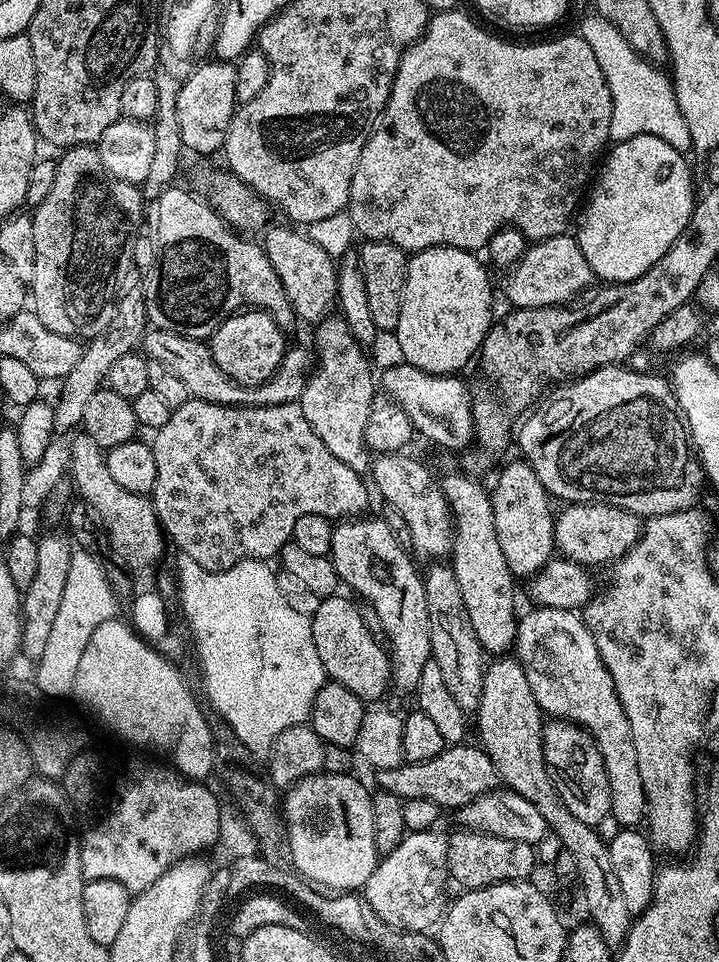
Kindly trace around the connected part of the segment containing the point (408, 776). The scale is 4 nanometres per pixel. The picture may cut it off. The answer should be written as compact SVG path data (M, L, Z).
M465 742L445 747L444 752L438 754L438 758L430 758L430 762L414 762L413 764L405 762L399 764L397 768L379 770L379 791L398 794L398 798L405 802L410 800L428 800L431 804L438 805L442 810L448 810L448 808L449 810L455 810L466 806L474 798L493 791L498 784L496 767L492 765L484 749L479 746L473 746L473 748L471 748L470 744L471 743Z

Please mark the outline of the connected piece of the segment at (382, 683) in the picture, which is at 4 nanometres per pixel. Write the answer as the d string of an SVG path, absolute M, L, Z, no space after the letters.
M343 594L326 596L310 619L314 647L318 649L318 658L322 658L325 677L346 686L346 690L353 692L360 700L383 701L380 699L384 691L392 684L392 662L385 645L374 642L366 630L357 605L351 604Z

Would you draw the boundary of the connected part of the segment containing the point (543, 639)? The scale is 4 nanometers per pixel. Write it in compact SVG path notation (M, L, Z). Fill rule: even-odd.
M539 606L531 610L533 612L525 616L523 613L516 622L515 659L520 661L541 712L557 720L568 720L595 738L610 782L610 814L621 829L635 829L645 819L648 799L642 786L642 774L638 774L634 734L630 734L630 722L622 710L622 702L618 702L610 670L606 670L579 611Z

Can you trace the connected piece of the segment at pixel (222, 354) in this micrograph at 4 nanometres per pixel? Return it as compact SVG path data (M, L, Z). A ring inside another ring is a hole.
M241 310L235 316L229 316L218 326L210 338L212 357L218 366L234 382L239 384L261 384L269 380L276 367L282 362L286 351L285 333L267 312L259 310Z

